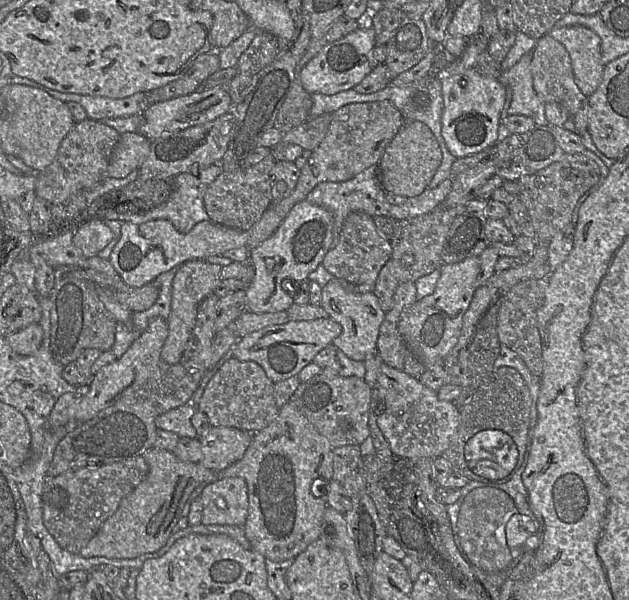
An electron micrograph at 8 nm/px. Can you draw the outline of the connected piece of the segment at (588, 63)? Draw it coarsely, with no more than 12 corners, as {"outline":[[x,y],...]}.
{"outline":[[581,25],[548,34],[567,49],[580,90],[602,81],[600,37]]}

